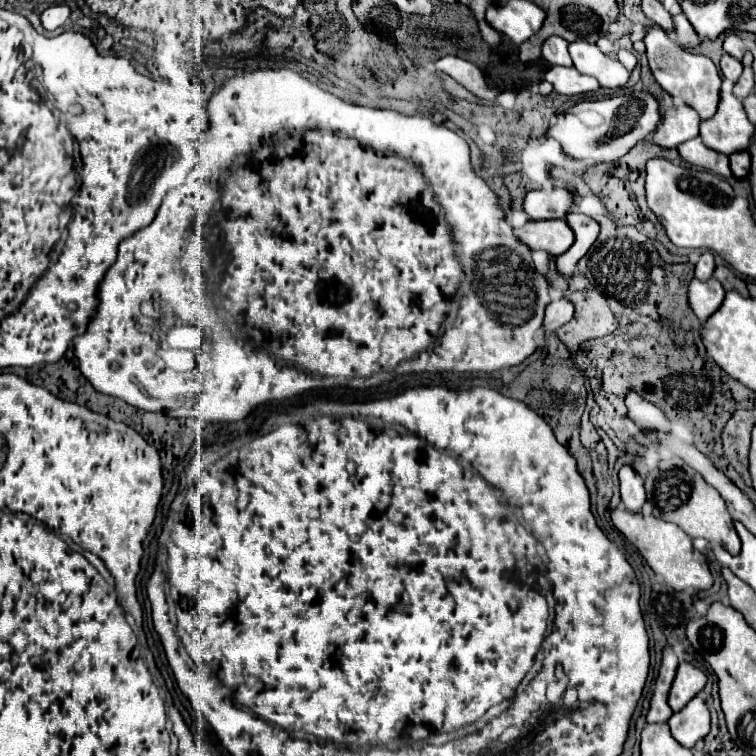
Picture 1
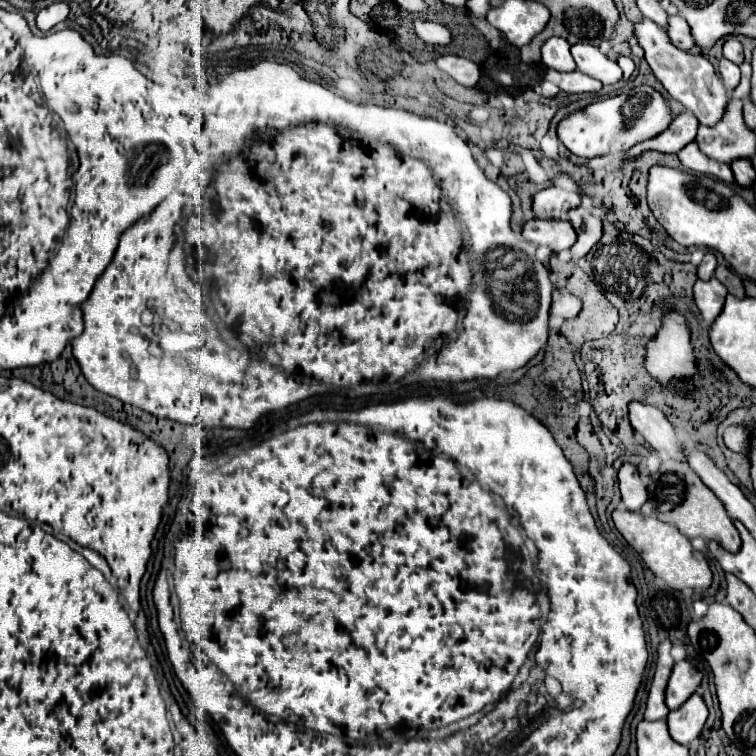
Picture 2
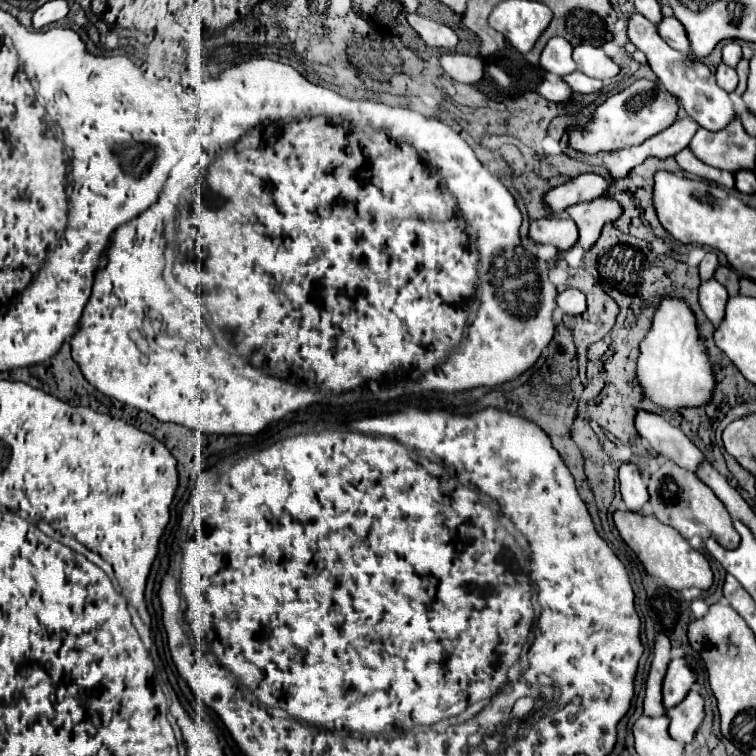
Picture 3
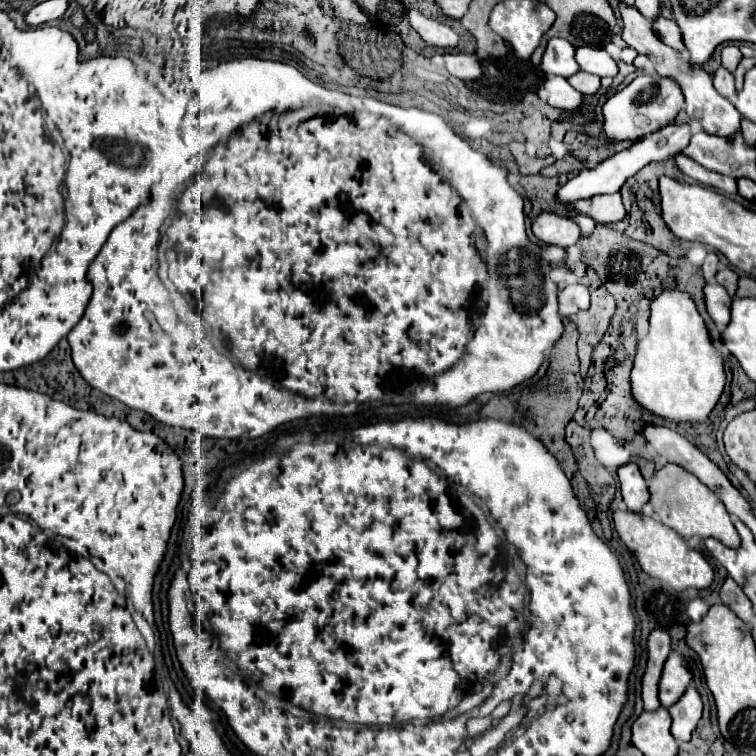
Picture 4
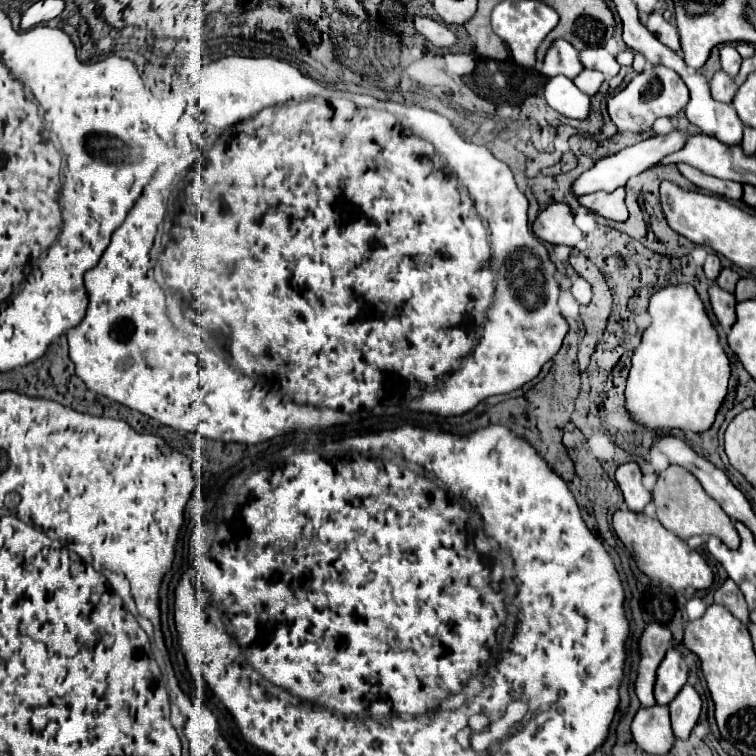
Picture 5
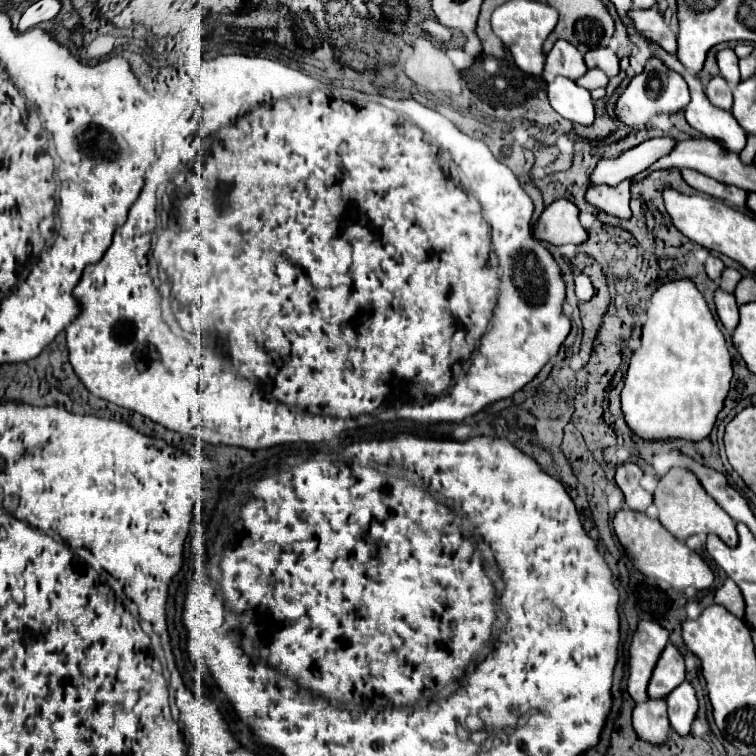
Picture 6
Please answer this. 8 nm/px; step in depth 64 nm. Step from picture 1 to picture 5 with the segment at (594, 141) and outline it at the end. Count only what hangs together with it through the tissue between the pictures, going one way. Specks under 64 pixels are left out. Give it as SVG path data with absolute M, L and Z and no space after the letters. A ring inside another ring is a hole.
M654 66L650 70L640 72L622 92L608 98L608 116L618 128L618 134L622 132L636 132L642 134L644 128L650 128L656 118L672 118L676 116L688 102L688 88L680 80L680 76L664 66Z

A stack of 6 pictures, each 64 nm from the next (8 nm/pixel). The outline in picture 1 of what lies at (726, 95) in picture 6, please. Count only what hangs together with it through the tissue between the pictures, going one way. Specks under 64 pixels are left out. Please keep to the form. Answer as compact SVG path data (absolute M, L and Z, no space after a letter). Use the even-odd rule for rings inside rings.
M724 54L722 60L720 60L720 70L730 82L736 82L740 78L740 74L742 74L742 62L736 60L734 56Z

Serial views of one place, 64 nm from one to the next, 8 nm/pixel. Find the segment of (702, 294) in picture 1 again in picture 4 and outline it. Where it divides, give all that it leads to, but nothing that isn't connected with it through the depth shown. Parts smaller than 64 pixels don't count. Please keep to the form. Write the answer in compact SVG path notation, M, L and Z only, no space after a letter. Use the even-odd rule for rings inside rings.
M706 284L704 286L704 304L706 304L706 312L714 320L716 328L724 330L726 324L730 322L730 304L732 304L732 298L728 296L726 288L716 286L716 284Z

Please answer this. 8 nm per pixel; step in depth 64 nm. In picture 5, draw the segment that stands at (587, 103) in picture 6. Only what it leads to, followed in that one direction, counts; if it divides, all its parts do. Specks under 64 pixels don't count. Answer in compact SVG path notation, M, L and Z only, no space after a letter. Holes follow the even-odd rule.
M564 76L550 78L544 86L546 102L560 114L576 120L584 120L590 110L590 96L578 90L572 80Z

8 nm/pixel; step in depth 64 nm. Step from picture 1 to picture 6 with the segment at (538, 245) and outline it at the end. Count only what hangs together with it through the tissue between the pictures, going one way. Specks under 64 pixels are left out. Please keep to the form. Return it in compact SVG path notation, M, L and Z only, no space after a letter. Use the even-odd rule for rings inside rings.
M570 200L552 202L534 224L534 236L554 246L582 244L588 234L578 222L578 208Z

